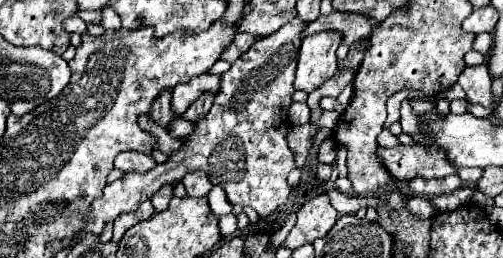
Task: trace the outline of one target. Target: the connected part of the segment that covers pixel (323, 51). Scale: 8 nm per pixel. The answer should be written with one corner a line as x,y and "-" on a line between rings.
324,30
306,36
300,46
294,88
312,92
326,82
338,68
336,48
342,44
342,32

